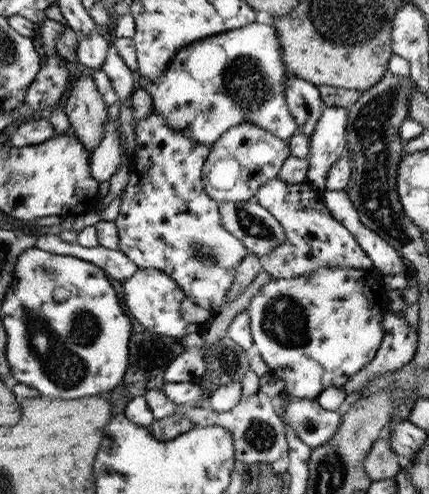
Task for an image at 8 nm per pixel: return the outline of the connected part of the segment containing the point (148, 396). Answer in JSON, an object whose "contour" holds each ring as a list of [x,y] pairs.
{"contour":[[[161,389],[147,390],[142,396],[155,420],[163,419],[163,417],[167,417],[171,413],[181,413],[181,415],[185,415],[189,419],[193,426],[207,427],[218,425],[225,428],[225,430],[229,430],[231,438],[233,438],[234,458],[241,462],[272,463],[281,457],[287,457],[288,445],[284,423],[274,411],[274,400],[259,391],[249,394],[245,398],[240,398],[237,405],[224,412],[217,412],[206,405],[195,407],[187,403],[173,403],[161,393]]]}

